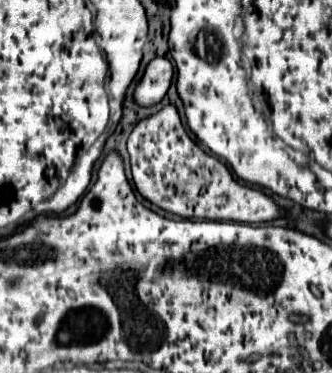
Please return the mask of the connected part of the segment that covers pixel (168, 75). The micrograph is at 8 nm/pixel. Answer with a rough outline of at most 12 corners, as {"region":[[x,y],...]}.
{"region":[[155,57],[135,87],[141,107],[159,103],[173,79],[171,61]]}

